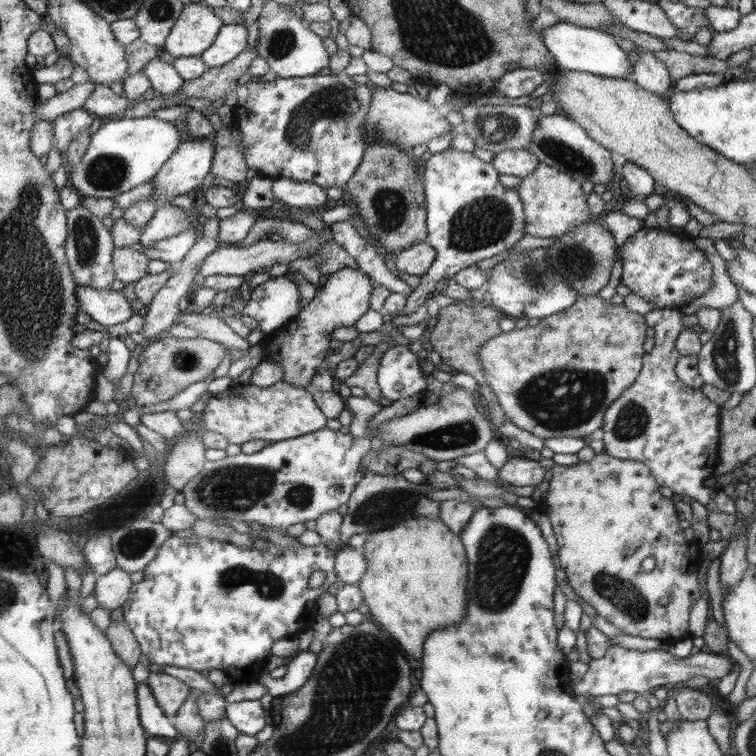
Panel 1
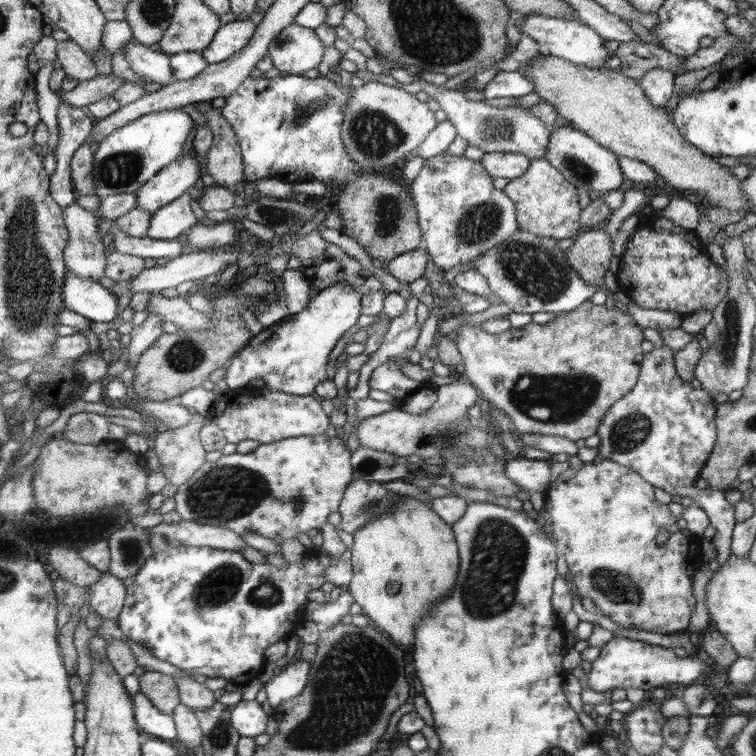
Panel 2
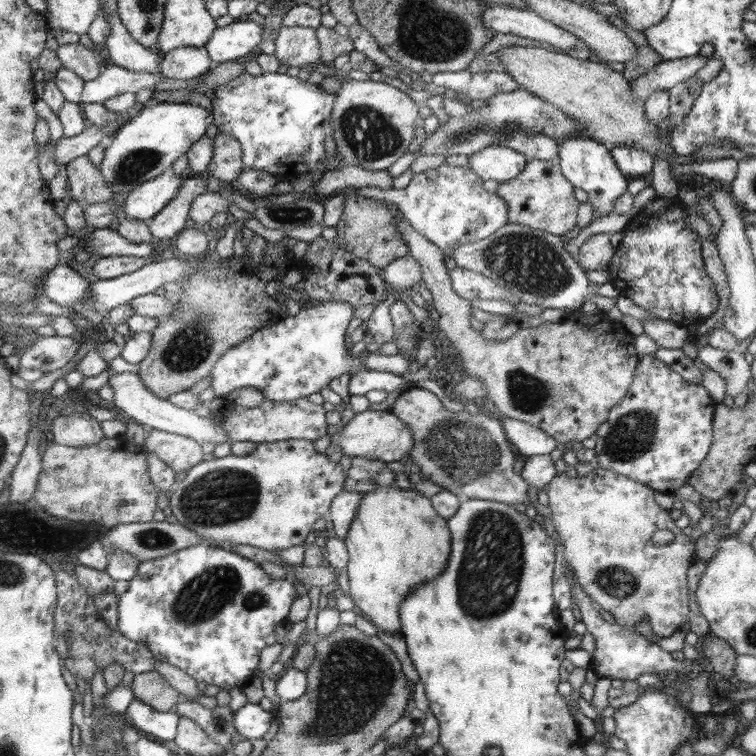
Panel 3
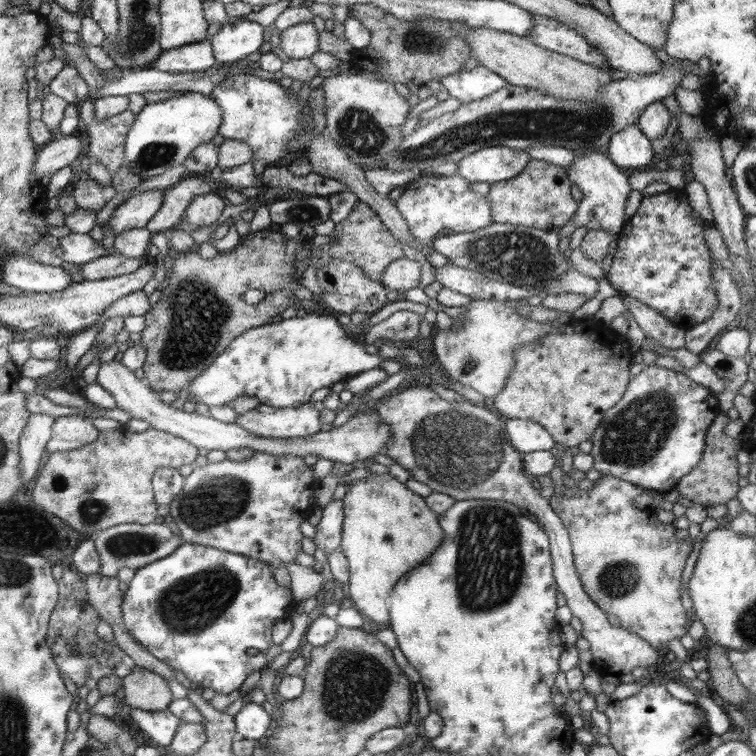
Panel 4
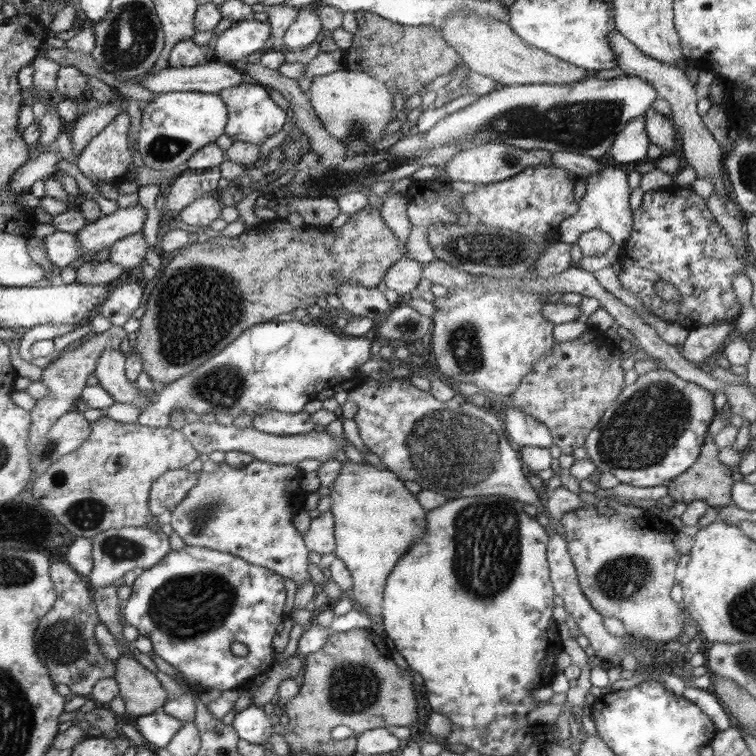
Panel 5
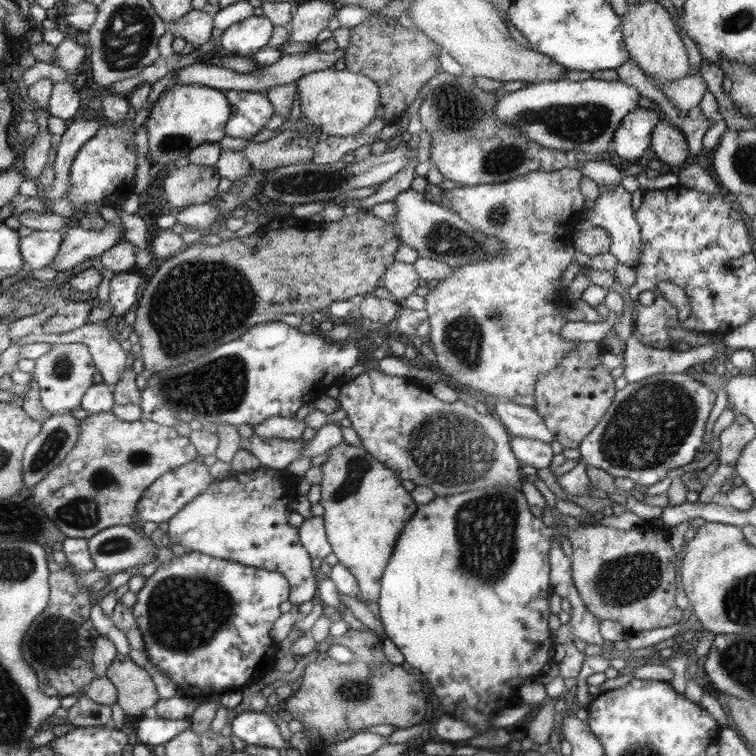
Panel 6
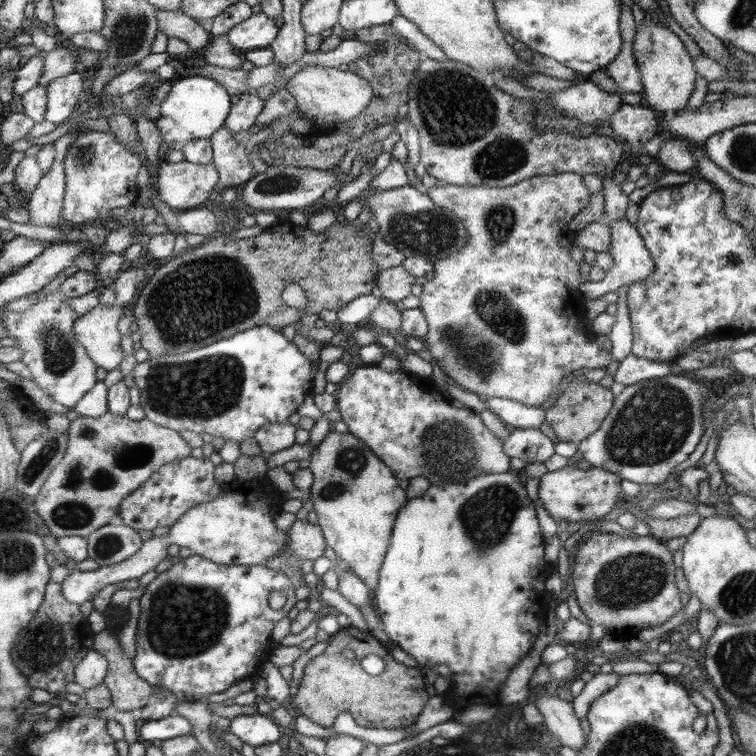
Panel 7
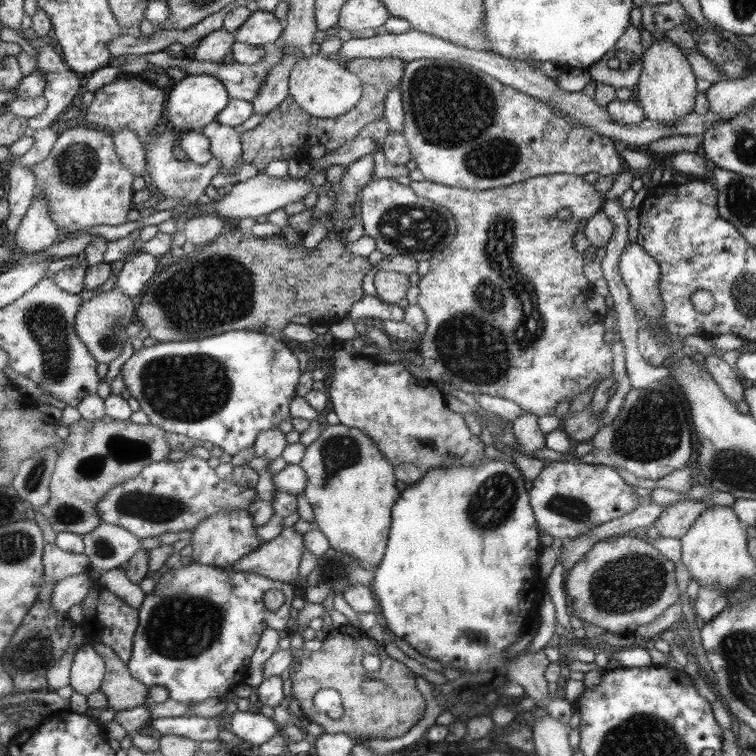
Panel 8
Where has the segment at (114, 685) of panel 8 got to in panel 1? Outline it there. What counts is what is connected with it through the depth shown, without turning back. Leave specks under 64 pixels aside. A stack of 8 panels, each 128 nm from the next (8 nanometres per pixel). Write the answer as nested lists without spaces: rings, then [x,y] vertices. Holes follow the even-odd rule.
[[[151,672],[146,681],[151,687],[152,694],[155,695],[156,702],[171,718],[179,712],[192,691],[187,683],[165,672]]]

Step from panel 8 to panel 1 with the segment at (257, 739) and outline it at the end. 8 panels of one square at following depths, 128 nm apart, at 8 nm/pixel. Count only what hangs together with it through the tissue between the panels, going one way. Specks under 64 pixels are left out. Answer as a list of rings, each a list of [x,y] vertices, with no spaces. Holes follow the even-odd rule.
[[[243,700],[242,702],[228,702],[225,717],[240,733],[254,736],[266,726],[264,712],[266,710],[260,706],[260,700]]]

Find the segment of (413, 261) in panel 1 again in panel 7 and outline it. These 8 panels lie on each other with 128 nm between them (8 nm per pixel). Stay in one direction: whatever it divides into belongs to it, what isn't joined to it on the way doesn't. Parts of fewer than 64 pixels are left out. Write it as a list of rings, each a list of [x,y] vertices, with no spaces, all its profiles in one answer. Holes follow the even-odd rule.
[[[402,265],[382,269],[376,282],[384,300],[399,305],[412,292],[416,277],[412,276]]]

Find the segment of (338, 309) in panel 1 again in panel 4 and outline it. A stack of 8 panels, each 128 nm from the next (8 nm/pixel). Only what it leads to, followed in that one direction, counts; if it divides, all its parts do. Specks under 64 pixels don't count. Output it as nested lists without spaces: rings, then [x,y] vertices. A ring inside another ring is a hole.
[[[327,309],[309,312],[305,317],[276,319],[264,326],[259,326],[236,337],[223,353],[202,373],[196,377],[190,386],[189,400],[192,402],[213,406],[231,404],[238,396],[254,396],[259,404],[276,408],[296,408],[307,404],[312,394],[320,388],[331,387],[336,382],[348,381],[357,374],[373,368],[378,368],[380,362],[387,360],[378,354],[369,354],[361,339],[352,340],[336,320],[334,312]]]

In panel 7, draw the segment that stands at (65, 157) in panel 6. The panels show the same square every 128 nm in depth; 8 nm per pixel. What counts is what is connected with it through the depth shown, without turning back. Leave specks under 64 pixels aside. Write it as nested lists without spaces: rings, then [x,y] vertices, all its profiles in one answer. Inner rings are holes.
[[[75,130],[60,136],[52,144],[55,150],[55,160],[48,172],[44,173],[38,186],[29,194],[23,205],[29,214],[30,226],[50,226],[57,228],[61,220],[64,191],[66,186],[64,174],[64,158],[66,150],[73,146],[73,140],[85,130]]]

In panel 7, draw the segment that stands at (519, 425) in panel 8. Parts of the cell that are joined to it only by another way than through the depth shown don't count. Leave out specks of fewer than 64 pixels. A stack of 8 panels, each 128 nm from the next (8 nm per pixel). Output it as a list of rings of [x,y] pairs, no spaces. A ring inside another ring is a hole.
[[[512,428],[510,431],[503,442],[508,456],[526,463],[544,463],[554,454],[554,442],[540,429]]]

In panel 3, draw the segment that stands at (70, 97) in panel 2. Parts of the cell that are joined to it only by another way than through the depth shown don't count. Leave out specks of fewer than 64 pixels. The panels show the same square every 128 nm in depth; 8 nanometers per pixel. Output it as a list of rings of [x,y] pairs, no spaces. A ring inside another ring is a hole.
[[[109,62],[102,68],[99,78],[85,82],[80,104],[103,103],[120,94],[137,93],[142,89],[154,91],[156,85],[164,80],[166,77],[161,73],[132,72]]]

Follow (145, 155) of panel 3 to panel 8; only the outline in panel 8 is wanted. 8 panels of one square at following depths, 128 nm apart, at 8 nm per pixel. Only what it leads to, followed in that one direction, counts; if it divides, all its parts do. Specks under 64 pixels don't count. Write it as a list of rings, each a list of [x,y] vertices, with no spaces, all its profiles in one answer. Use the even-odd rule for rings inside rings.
[[[206,74],[185,76],[180,82],[169,88],[165,123],[167,128],[172,127],[176,132],[201,132],[203,126],[217,120],[219,114],[227,108],[230,101],[231,96],[228,95],[224,83],[215,76]]]

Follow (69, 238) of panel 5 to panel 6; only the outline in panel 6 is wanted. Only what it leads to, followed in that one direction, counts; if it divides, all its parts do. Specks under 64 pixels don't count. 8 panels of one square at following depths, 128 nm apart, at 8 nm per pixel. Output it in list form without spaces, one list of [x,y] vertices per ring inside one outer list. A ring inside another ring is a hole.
[[[55,230],[32,231],[21,240],[24,262],[33,269],[51,266],[59,251],[64,233]]]

